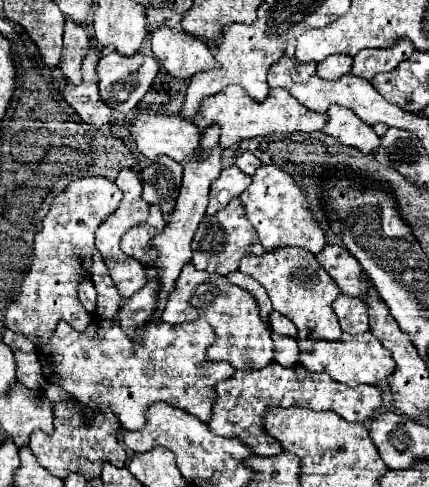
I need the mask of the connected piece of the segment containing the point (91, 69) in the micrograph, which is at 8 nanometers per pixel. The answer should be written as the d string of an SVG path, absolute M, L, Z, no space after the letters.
M95 48L83 60L83 82L81 86L65 86L63 98L71 108L91 126L103 126L111 122L111 108L99 98L97 90L97 62L101 52Z

